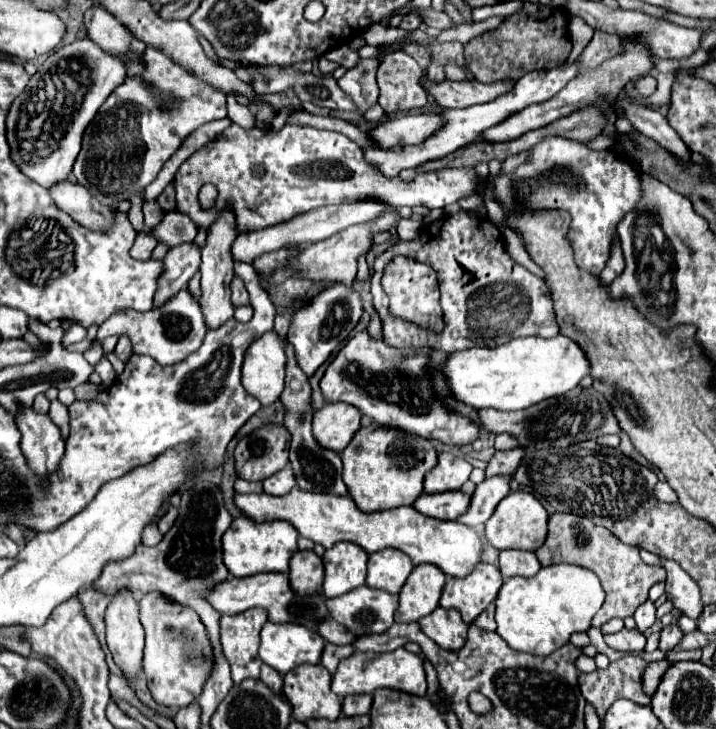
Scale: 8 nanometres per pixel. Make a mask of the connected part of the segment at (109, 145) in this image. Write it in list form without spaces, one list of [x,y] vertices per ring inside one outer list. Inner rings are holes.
[[[147,45],[143,53],[143,71],[139,75],[127,75],[125,81],[107,97],[107,101],[101,105],[95,119],[85,129],[83,147],[73,165],[73,175],[77,177],[79,185],[87,187],[87,191],[93,197],[97,197],[103,205],[117,207],[119,201],[129,199],[131,195],[135,195],[139,189],[143,189],[157,177],[163,163],[181,147],[187,135],[191,135],[203,123],[209,123],[213,119],[223,119],[223,117],[227,117],[227,103],[223,91],[209,87],[209,83],[203,83],[203,79],[195,77],[191,71],[175,63],[169,55]],[[159,93],[167,93],[173,97],[169,109],[161,107]]]

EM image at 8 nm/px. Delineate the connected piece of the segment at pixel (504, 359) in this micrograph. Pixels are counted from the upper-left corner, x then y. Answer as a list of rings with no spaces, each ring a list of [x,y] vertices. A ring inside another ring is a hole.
[[[557,335],[553,339],[523,337],[499,347],[453,351],[441,365],[441,371],[447,375],[451,395],[457,401],[473,409],[491,407],[499,411],[517,411],[565,395],[589,373],[589,363],[577,343],[565,335]]]

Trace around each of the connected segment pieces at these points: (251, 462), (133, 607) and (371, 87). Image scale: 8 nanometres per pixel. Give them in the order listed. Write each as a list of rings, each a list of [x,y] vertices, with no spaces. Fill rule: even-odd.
[[[265,425],[261,429],[257,429],[251,437],[241,439],[235,449],[237,475],[245,481],[263,481],[263,479],[271,477],[273,473],[281,471],[289,463],[289,451],[287,451],[289,443],[291,443],[291,435],[281,425]]]
[[[121,589],[111,601],[107,613],[107,645],[113,661],[123,671],[125,679],[137,679],[143,665],[143,643],[145,633],[139,623],[139,607],[129,589]]]
[[[359,59],[359,63],[339,79],[339,87],[357,103],[359,113],[365,113],[373,103],[377,103],[379,87],[375,81],[379,61],[377,59]]]

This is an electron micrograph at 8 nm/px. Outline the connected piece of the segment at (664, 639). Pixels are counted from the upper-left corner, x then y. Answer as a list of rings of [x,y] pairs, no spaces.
[[[673,619],[671,621],[671,625],[669,627],[665,627],[663,631],[661,631],[661,643],[659,643],[659,649],[661,651],[671,651],[671,649],[675,649],[679,643],[681,643],[681,639],[683,639],[683,631],[681,631],[681,627],[679,627],[679,623],[677,623],[679,619]]]

